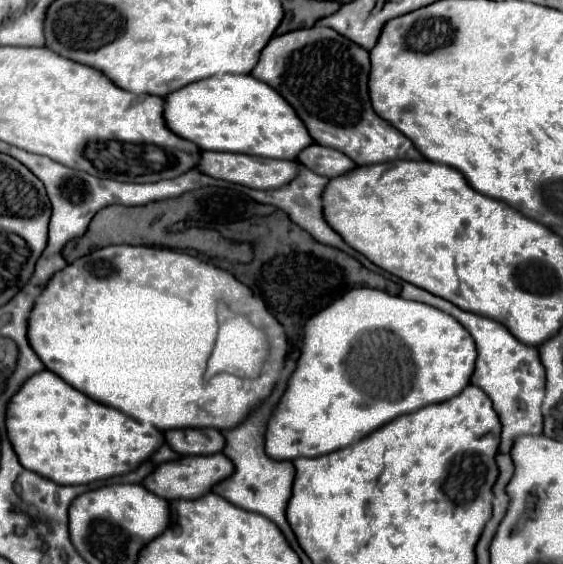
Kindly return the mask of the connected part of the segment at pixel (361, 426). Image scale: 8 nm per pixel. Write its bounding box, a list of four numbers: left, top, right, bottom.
[266,287,474,461]

